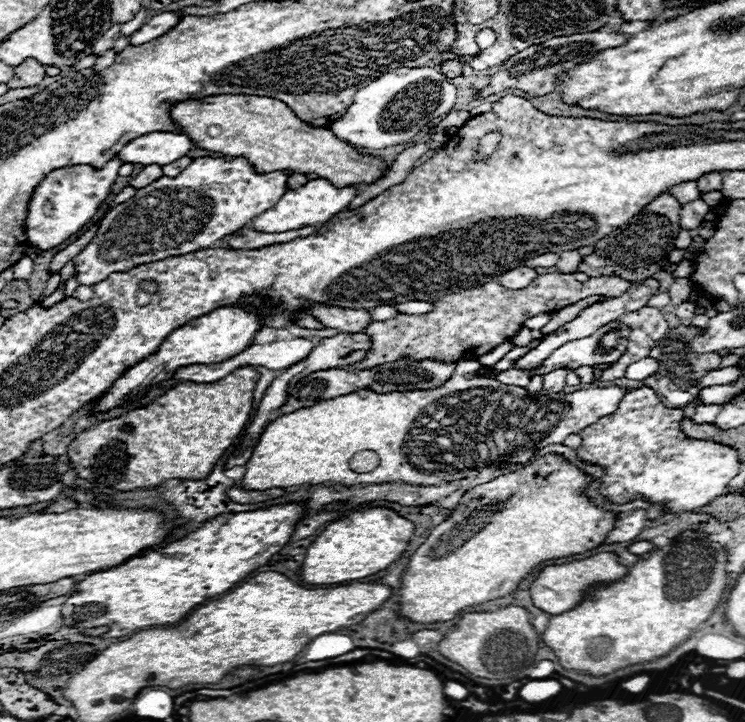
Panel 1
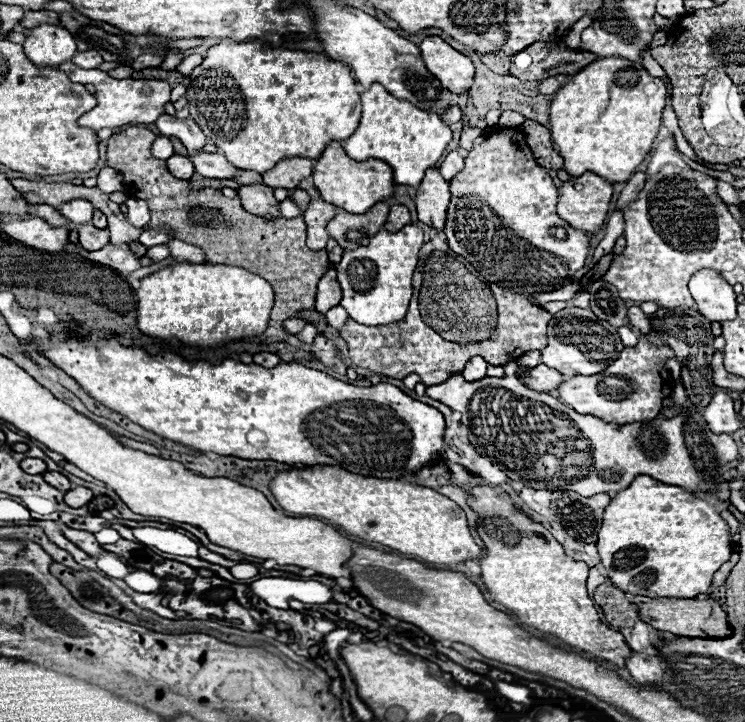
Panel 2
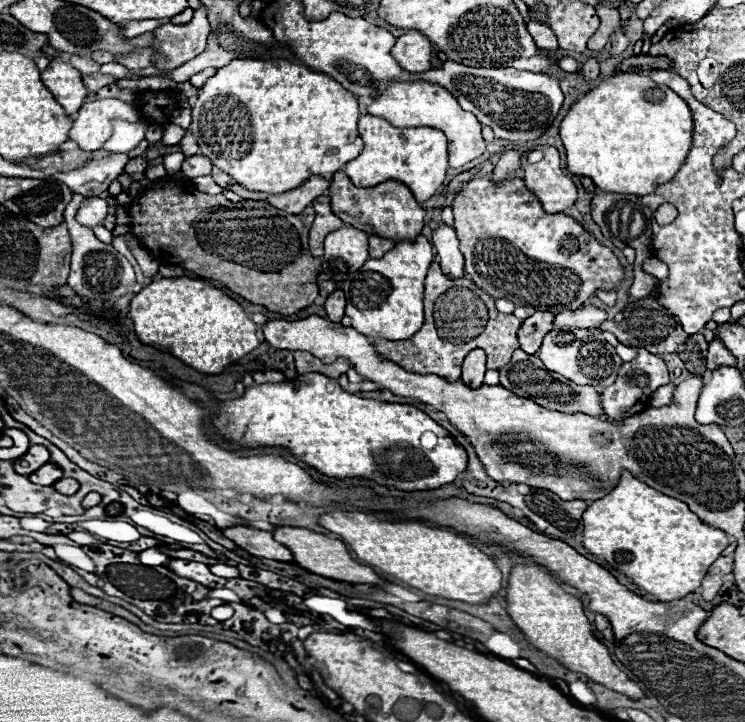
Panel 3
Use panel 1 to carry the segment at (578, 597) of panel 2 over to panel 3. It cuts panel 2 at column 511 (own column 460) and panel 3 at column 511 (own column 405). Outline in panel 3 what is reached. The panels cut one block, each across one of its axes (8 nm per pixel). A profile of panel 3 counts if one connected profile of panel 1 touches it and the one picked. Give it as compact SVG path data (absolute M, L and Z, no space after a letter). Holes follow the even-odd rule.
M514 566L506 588L506 600L510 618L538 650L558 660L570 672L586 674L596 684L602 684L618 694L624 694L632 700L640 700L644 696L644 692L612 662L608 648L592 634L592 626L584 616L582 602L576 596L566 594L560 582L554 580L544 568Z

